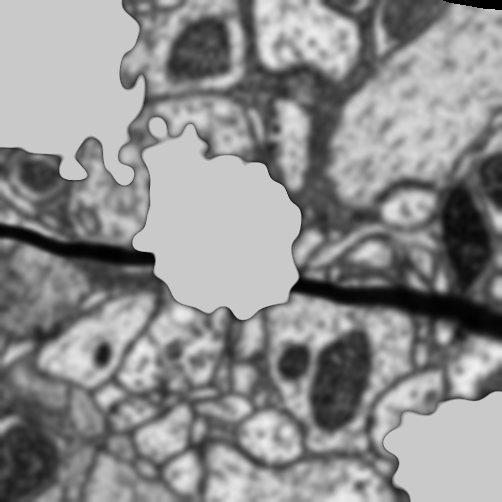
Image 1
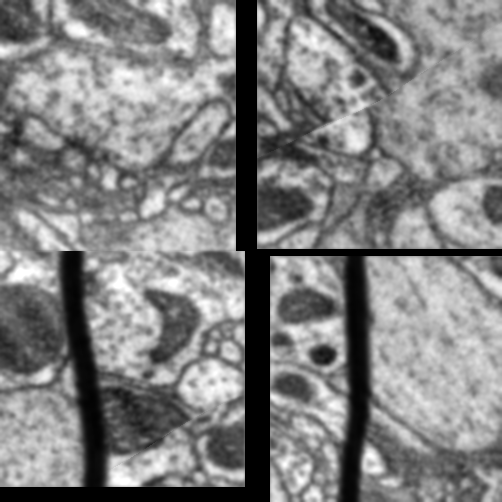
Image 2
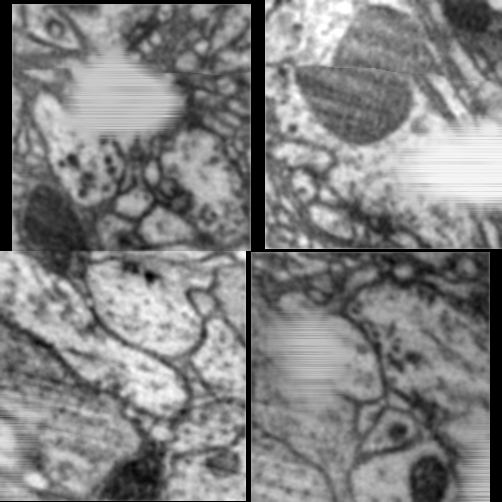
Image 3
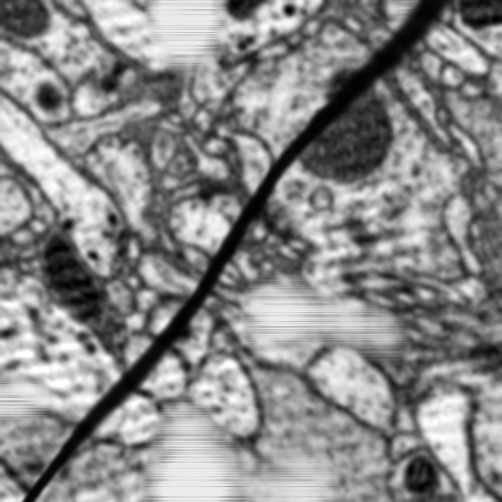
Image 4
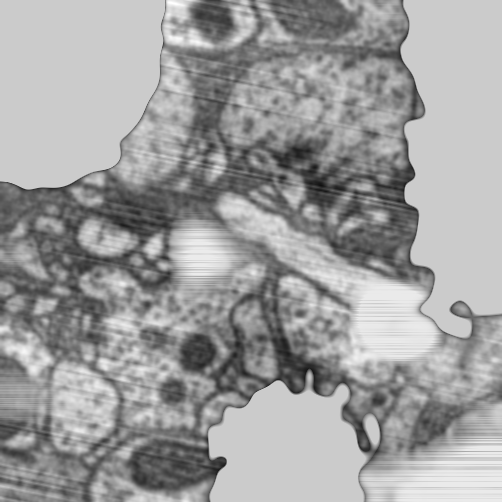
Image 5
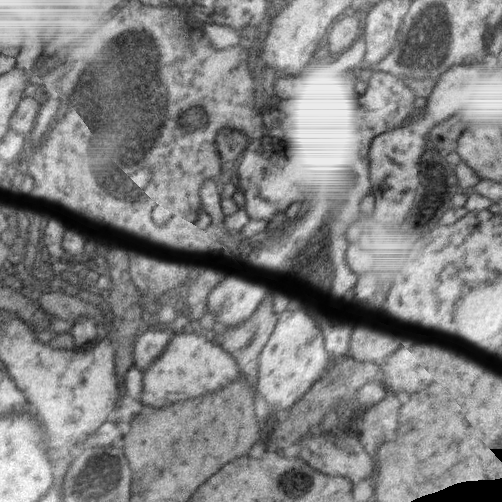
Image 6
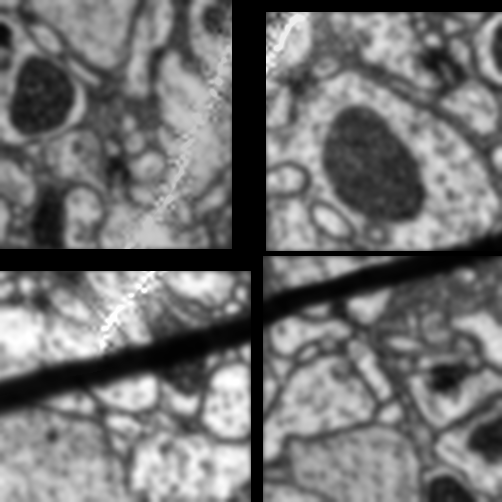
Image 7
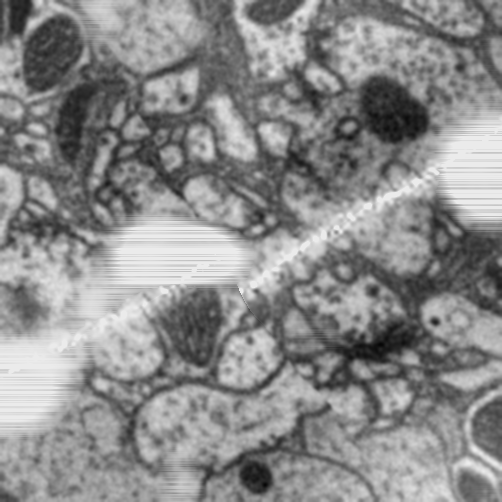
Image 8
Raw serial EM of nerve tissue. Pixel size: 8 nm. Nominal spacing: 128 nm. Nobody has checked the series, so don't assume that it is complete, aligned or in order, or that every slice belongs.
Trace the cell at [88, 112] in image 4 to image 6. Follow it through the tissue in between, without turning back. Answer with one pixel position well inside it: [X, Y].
[382, 26]

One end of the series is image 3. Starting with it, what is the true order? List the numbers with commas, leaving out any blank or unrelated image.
3, 4, 6, 7, 8, 1, 5, 2

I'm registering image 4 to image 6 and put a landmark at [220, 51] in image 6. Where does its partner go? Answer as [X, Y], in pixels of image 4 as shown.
[263, 93]

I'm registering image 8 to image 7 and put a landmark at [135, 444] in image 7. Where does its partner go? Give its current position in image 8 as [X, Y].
[156, 412]

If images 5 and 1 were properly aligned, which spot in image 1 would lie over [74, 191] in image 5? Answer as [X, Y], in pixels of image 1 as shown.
[416, 256]

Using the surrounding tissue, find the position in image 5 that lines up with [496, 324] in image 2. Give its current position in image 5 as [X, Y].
[197, 89]

